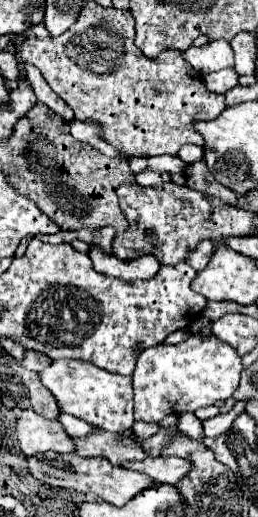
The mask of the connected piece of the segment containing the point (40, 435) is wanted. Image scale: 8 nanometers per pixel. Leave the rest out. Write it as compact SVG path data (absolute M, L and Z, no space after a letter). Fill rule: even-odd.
M23 409L17 419L17 443L25 455L37 455L43 451L75 451L71 447L71 437L57 419L45 419L31 409Z

